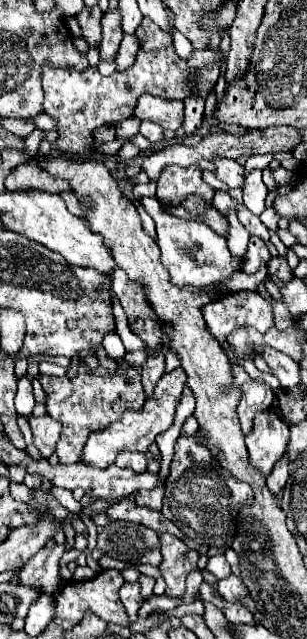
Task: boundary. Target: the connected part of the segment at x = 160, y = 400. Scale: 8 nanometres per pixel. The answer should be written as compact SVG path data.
M175 369L171 373L165 373L157 387L153 389L153 397L149 397L145 401L145 405L139 409L139 411L125 411L123 417L115 423L111 423L109 427L89 435L87 443L85 443L85 449L83 449L83 457L81 457L81 463L85 465L91 465L91 467L109 467L113 465L117 453L121 451L141 451L145 453L149 449L149 445L155 441L155 437L163 431L167 431L171 425L173 425L173 417L175 417L175 407L181 399L181 393L183 393L183 387L185 387L187 379L185 379L185 371Z

